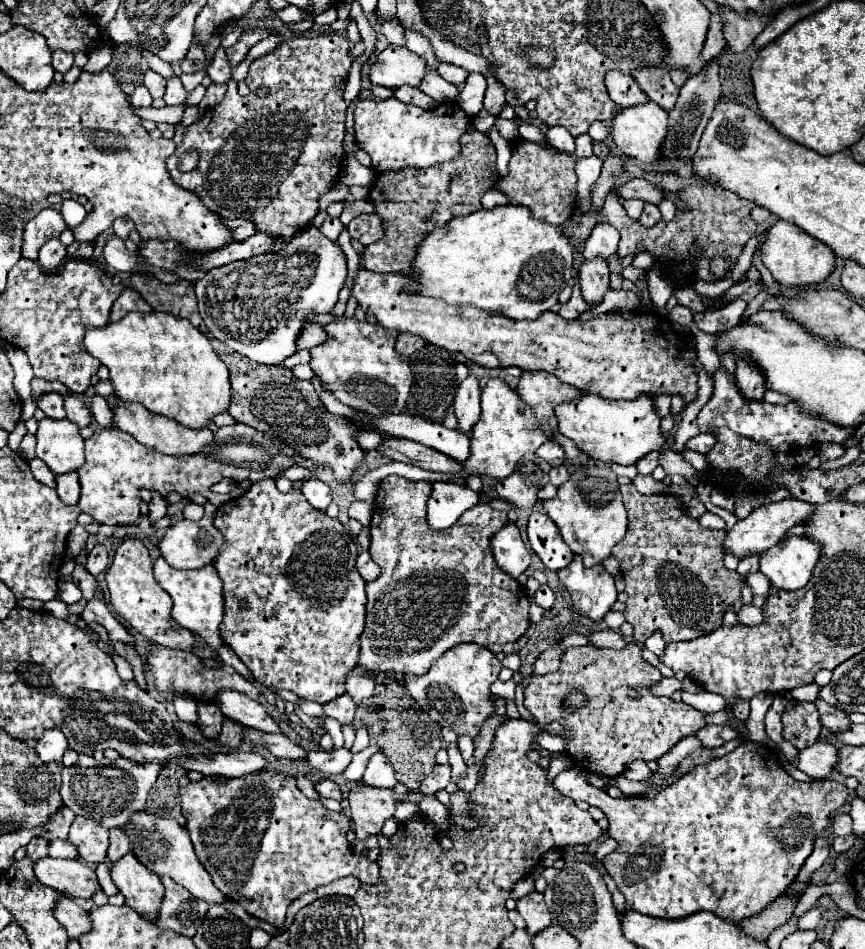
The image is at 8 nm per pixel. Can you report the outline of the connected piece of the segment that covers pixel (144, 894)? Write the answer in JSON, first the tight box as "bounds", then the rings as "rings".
{"bounds":[111,852,165,924],"rings":[[[129,852],[125,858],[113,864],[111,878],[117,890],[125,896],[125,904],[145,920],[157,924],[159,908],[165,894],[159,876],[139,864],[135,854]]]}

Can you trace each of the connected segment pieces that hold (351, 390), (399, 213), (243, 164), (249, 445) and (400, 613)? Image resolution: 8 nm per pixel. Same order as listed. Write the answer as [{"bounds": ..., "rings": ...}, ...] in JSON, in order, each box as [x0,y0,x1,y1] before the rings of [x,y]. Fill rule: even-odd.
[{"bounds":[309,318,413,414],"rings":[[[335,318],[325,324],[327,340],[309,350],[311,370],[339,402],[363,410],[367,414],[399,414],[405,412],[413,372],[409,362],[401,360],[395,350],[397,330],[383,328],[381,324],[359,322],[357,318]]]},{"bounds":[361,124,499,274],"rings":[[[473,124],[467,126],[467,132],[462,135],[459,142],[462,145],[461,156],[451,162],[441,162],[441,164],[435,164],[429,168],[401,168],[401,170],[383,172],[377,176],[377,180],[369,192],[369,198],[373,200],[373,204],[377,208],[375,212],[383,218],[385,236],[379,242],[375,242],[363,250],[361,258],[363,258],[363,266],[367,270],[381,272],[381,274],[389,274],[389,272],[409,274],[409,268],[411,268],[409,262],[415,254],[415,246],[431,230],[443,228],[452,218],[473,214],[481,208],[481,196],[485,194],[485,190],[489,190],[499,180],[499,172],[495,168],[495,164],[497,164],[495,146],[491,144],[489,136],[479,132]]]},{"bounds":[167,34,351,238],"rings":[[[327,34],[327,36],[317,36],[317,38],[305,38],[305,36],[299,36],[299,38],[291,38],[291,40],[283,40],[279,42],[269,54],[261,56],[261,58],[255,58],[249,66],[249,74],[245,78],[251,94],[247,96],[239,96],[237,92],[237,82],[235,80],[229,80],[227,82],[227,94],[223,98],[221,104],[217,104],[215,108],[209,108],[205,110],[205,116],[191,124],[189,128],[185,128],[185,136],[183,136],[183,142],[181,146],[175,150],[173,156],[167,158],[167,170],[171,174],[171,180],[177,184],[177,186],[183,186],[185,190],[197,194],[199,198],[203,198],[205,206],[219,214],[221,218],[245,218],[245,220],[253,220],[255,226],[257,226],[257,232],[265,232],[265,234],[273,234],[273,236],[283,236],[283,238],[291,238],[295,236],[297,232],[305,230],[309,226],[309,222],[315,218],[317,214],[317,200],[321,194],[325,194],[329,190],[329,186],[333,184],[333,180],[339,176],[339,166],[343,164],[343,136],[345,136],[345,110],[347,110],[347,104],[343,100],[343,88],[345,88],[345,82],[347,82],[347,74],[349,74],[349,68],[351,68],[351,58],[347,56],[347,48],[349,48],[349,42],[345,36],[339,36],[339,34]],[[259,86],[267,86],[269,88],[269,96],[265,98],[259,98],[255,94],[255,90]],[[189,148],[195,148],[199,150],[201,158],[199,158],[199,166],[197,170],[193,172],[179,172],[177,170],[177,162],[181,158],[181,154]]]},{"bounds":[57,424,297,526],"rings":[[[233,424],[233,426],[223,426],[215,430],[215,440],[201,452],[193,456],[163,456],[159,450],[147,448],[139,444],[131,434],[121,432],[117,428],[99,428],[93,432],[89,440],[85,440],[85,464],[77,472],[67,472],[57,476],[57,494],[65,504],[77,504],[85,514],[91,514],[97,522],[107,524],[107,526],[121,526],[121,524],[135,524],[139,518],[139,490],[155,490],[161,496],[167,496],[171,492],[177,492],[181,496],[189,494],[207,494],[211,496],[211,486],[221,482],[223,478],[233,478],[235,482],[261,482],[265,478],[277,480],[281,472],[297,464],[297,454],[289,450],[289,446],[277,438],[269,438],[267,434],[249,428],[245,424]]]},{"bounds":[359,476,529,674],"rings":[[[387,476],[385,480],[379,482],[379,490],[377,490],[377,498],[375,498],[375,506],[373,506],[373,520],[371,520],[371,546],[369,546],[369,554],[373,558],[373,562],[377,562],[381,566],[381,576],[375,582],[367,584],[367,626],[361,638],[361,654],[359,654],[359,664],[367,666],[367,670],[371,670],[373,674],[377,672],[401,672],[401,674],[425,674],[429,670],[429,666],[449,648],[453,648],[455,644],[461,642],[475,642],[479,646],[489,646],[489,644],[507,644],[507,642],[517,642],[525,630],[529,628],[529,600],[527,600],[527,592],[519,586],[519,582],[515,582],[509,574],[503,574],[503,570],[499,570],[493,552],[491,552],[491,538],[507,524],[507,512],[499,512],[495,508],[491,508],[487,502],[479,502],[477,506],[473,506],[471,510],[463,512],[463,516],[455,522],[455,526],[447,528],[447,530],[433,530],[427,524],[427,500],[431,496],[431,484],[429,482],[411,482],[407,478],[401,476]]]}]

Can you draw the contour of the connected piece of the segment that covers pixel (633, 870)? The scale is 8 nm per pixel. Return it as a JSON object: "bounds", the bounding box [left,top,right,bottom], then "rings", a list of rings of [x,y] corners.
{"bounds":[553,742,847,922],"rings":[[[745,742],[745,744],[737,746],[733,752],[729,752],[727,756],[711,760],[711,762],[707,762],[703,766],[693,768],[689,774],[685,774],[681,780],[677,780],[669,788],[657,792],[655,800],[653,798],[621,798],[621,800],[613,800],[605,790],[599,790],[599,788],[587,784],[585,782],[585,774],[579,768],[561,772],[555,778],[553,786],[555,786],[555,790],[559,790],[559,794],[563,794],[563,796],[567,796],[567,798],[571,798],[575,802],[579,798],[585,798],[587,804],[601,808],[605,812],[605,816],[609,818],[609,830],[607,832],[617,842],[617,850],[603,858],[603,866],[609,872],[609,876],[615,880],[617,888],[623,892],[623,896],[627,900],[627,908],[637,910],[641,914],[651,914],[655,918],[669,918],[669,920],[685,918],[685,916],[691,916],[691,914],[695,914],[699,910],[713,910],[713,914],[717,914],[719,918],[729,918],[731,922],[741,922],[745,918],[751,918],[751,916],[759,914],[765,906],[769,906],[773,900],[777,900],[791,886],[791,882],[797,878],[801,866],[805,864],[807,856],[813,852],[813,840],[819,834],[825,832],[825,828],[829,826],[829,820],[835,814],[835,810],[839,810],[845,804],[845,800],[847,800],[847,788],[843,784],[831,780],[831,778],[815,780],[815,782],[809,782],[809,784],[797,782],[795,778],[791,778],[779,766],[775,754],[769,752],[759,742]]]}

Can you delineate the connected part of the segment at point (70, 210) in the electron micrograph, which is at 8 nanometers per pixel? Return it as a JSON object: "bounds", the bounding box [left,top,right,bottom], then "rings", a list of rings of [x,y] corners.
{"bounds":[61,198,87,228],"rings":[[[75,198],[63,200],[63,202],[61,202],[61,212],[65,214],[63,218],[67,220],[67,224],[69,224],[71,228],[73,228],[73,226],[77,226],[77,224],[81,224],[81,222],[85,220],[85,216],[87,216],[85,208],[83,208]]]}

